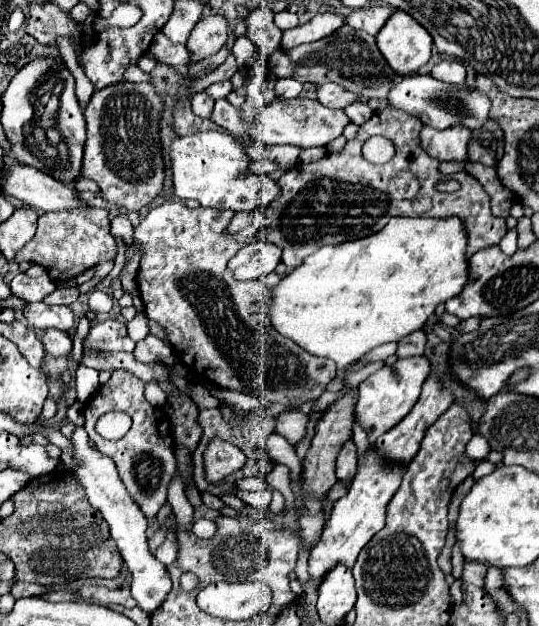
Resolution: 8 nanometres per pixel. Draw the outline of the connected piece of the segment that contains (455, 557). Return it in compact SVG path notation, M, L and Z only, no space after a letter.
M456 541L454 546L452 547L451 563L452 563L452 575L459 580L463 571L463 564L464 564L464 558L460 551L459 541Z

